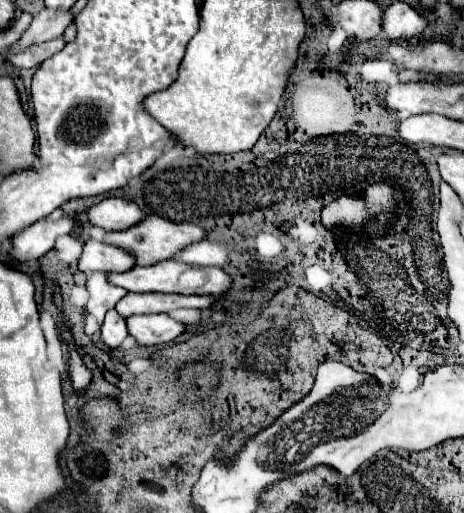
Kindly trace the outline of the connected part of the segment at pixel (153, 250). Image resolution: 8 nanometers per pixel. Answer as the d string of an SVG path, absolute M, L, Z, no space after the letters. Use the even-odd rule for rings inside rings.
M147 214L137 226L131 226L129 230L107 232L107 236L103 238L103 242L105 244L111 244L111 246L117 246L117 248L123 248L123 250L129 250L129 254L133 254L137 266L151 266L151 264L155 264L159 260L171 258L175 252L179 252L187 244L193 244L193 242L203 240L203 236L205 236L205 232L199 226L193 226L189 222L175 224L175 222L165 220L161 216Z

